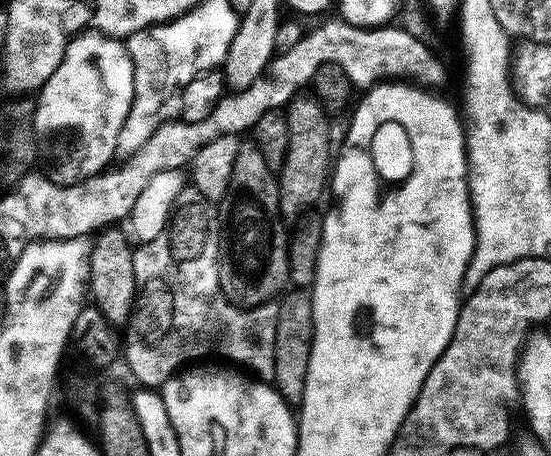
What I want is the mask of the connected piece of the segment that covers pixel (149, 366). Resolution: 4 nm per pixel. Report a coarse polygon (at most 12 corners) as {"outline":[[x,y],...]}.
{"outline":[[179,191],[123,337],[141,387],[189,357],[275,375],[279,304],[221,290],[218,206]]}

